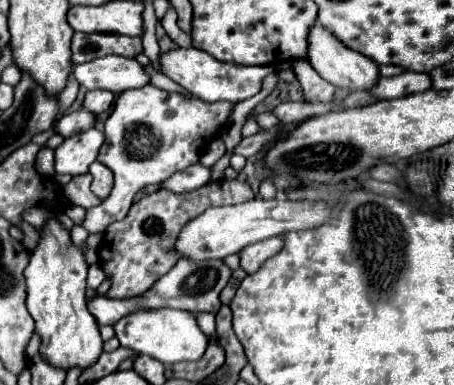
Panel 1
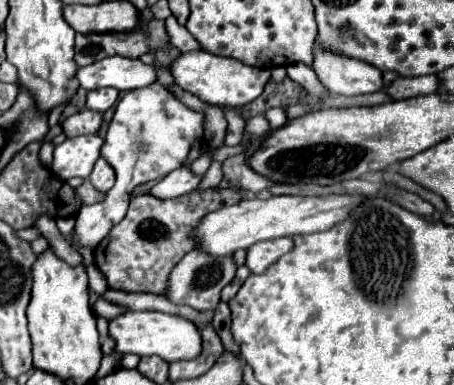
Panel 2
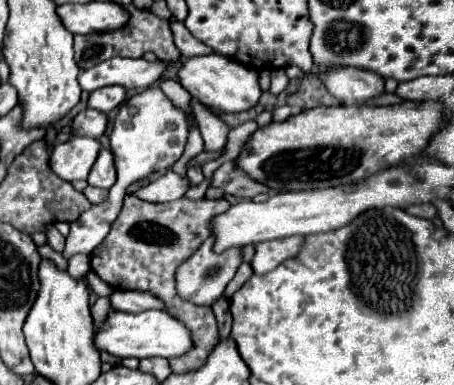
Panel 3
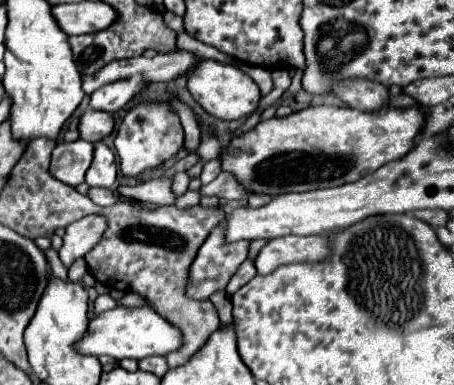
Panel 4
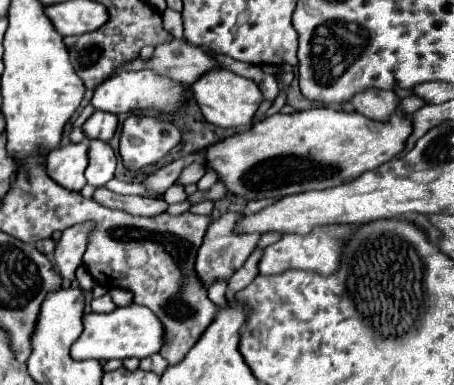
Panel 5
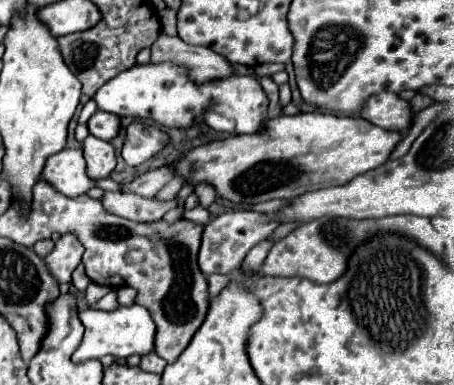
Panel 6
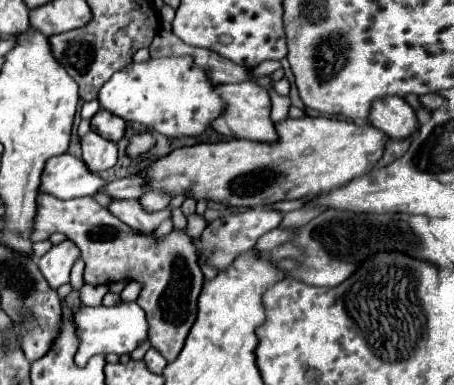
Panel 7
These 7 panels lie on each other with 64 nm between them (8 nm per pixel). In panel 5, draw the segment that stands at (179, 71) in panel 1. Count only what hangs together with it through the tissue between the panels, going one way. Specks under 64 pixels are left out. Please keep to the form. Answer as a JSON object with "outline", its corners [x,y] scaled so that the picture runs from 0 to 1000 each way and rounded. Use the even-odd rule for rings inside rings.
{"outline":[[[498,177],[449,192],[432,218],[423,218],[423,239],[427,239],[427,255],[432,255],[449,306],[463,322],[485,327],[485,332],[524,332],[524,338],[555,332],[559,301],[564,301],[573,270],[581,265],[581,249],[559,208],[524,197]]]}

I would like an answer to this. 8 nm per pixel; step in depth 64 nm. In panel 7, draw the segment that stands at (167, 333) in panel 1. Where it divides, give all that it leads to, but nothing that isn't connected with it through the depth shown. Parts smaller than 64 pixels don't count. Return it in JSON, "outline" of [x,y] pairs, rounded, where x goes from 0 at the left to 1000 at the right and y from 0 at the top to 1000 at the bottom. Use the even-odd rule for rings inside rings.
{"outline":[[[264,784],[256,795],[181,795],[172,810],[163,810],[163,847],[167,847],[167,873],[176,883],[172,894],[172,951],[189,951],[194,935],[211,919],[286,919],[304,888],[326,878],[326,842],[317,805],[300,784]]]}

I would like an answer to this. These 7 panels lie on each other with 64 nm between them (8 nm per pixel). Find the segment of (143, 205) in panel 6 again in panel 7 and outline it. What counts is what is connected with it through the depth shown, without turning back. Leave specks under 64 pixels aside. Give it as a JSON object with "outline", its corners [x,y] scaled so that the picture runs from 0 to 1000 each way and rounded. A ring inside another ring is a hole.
{"outline":[[[247,519],[238,545],[256,566],[264,566],[273,582],[282,582],[295,603],[308,603],[313,613],[330,613],[366,566],[374,566],[370,540],[339,551],[339,556],[326,556],[308,540],[304,519]]]}

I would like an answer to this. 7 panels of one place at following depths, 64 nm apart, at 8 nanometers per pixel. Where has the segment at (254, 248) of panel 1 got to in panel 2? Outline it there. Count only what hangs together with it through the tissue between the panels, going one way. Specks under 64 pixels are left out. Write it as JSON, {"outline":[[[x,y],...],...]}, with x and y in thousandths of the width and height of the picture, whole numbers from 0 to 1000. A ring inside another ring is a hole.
{"outline":[[[617,618],[617,623],[590,623],[581,634],[559,634],[546,649],[546,670],[542,670],[542,691],[559,706],[559,712],[577,712],[586,706],[617,665],[634,660],[648,644],[648,623],[643,618]]]}

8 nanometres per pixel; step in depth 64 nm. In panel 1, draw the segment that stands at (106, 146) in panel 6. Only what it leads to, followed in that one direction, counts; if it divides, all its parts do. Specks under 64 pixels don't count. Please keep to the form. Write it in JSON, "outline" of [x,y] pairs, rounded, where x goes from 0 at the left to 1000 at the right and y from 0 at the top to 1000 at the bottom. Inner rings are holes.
{"outline":[[[207,421],[198,431],[198,452],[203,452],[203,499],[220,514],[233,514],[251,478],[247,442],[238,431],[229,431],[225,421]]]}

